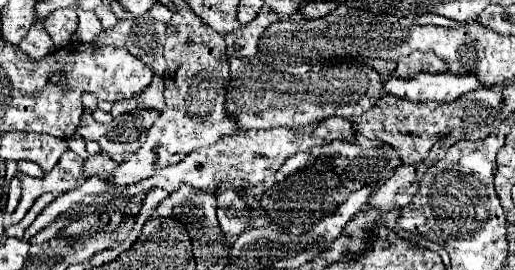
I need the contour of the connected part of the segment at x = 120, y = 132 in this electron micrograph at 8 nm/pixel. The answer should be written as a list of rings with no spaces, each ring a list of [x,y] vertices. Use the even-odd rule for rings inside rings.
[[[84,111],[77,133],[85,139],[97,141],[105,153],[135,153],[145,143],[147,131],[157,117],[157,111],[133,111],[101,125],[93,121],[89,111]]]

